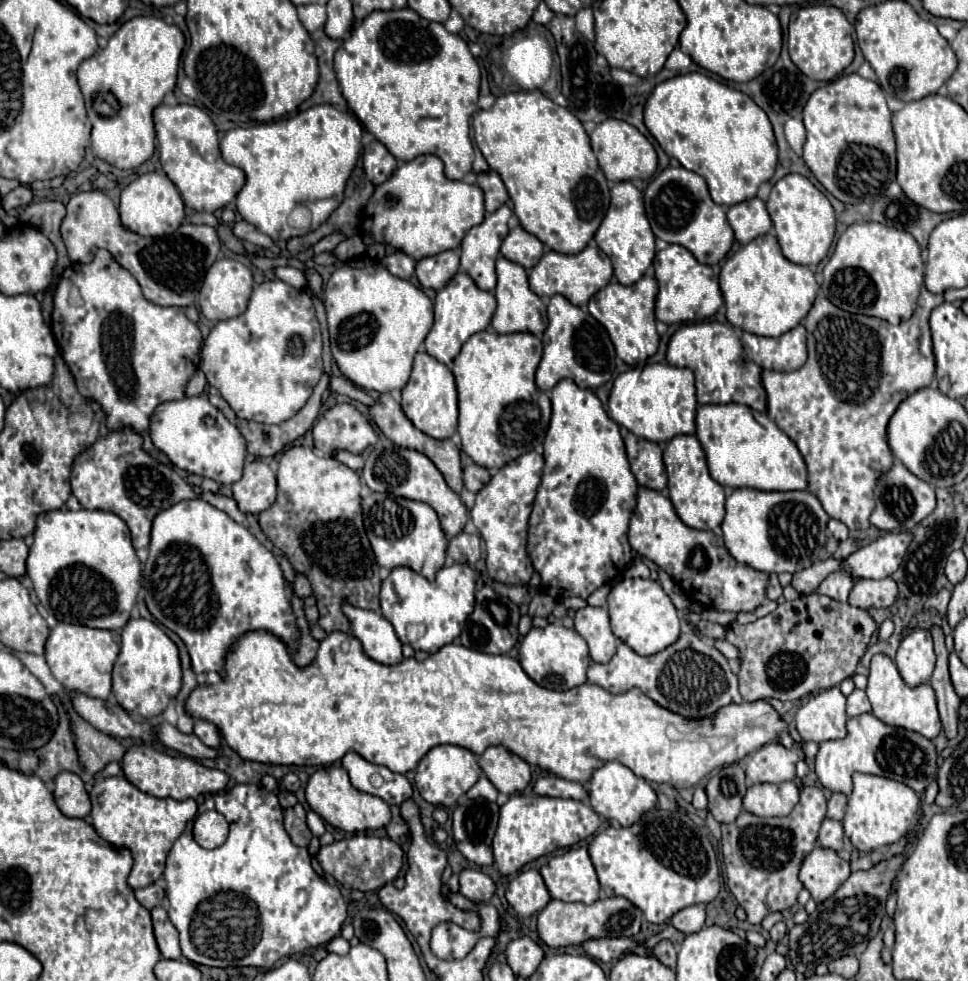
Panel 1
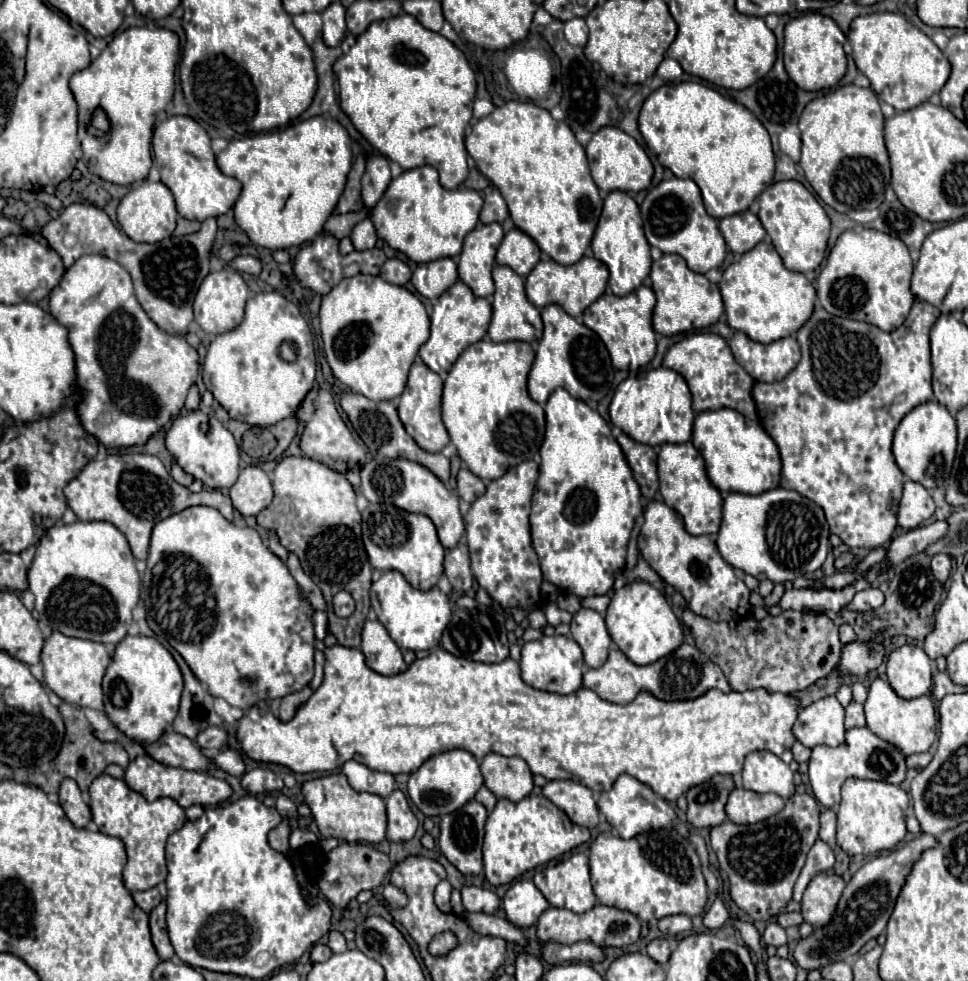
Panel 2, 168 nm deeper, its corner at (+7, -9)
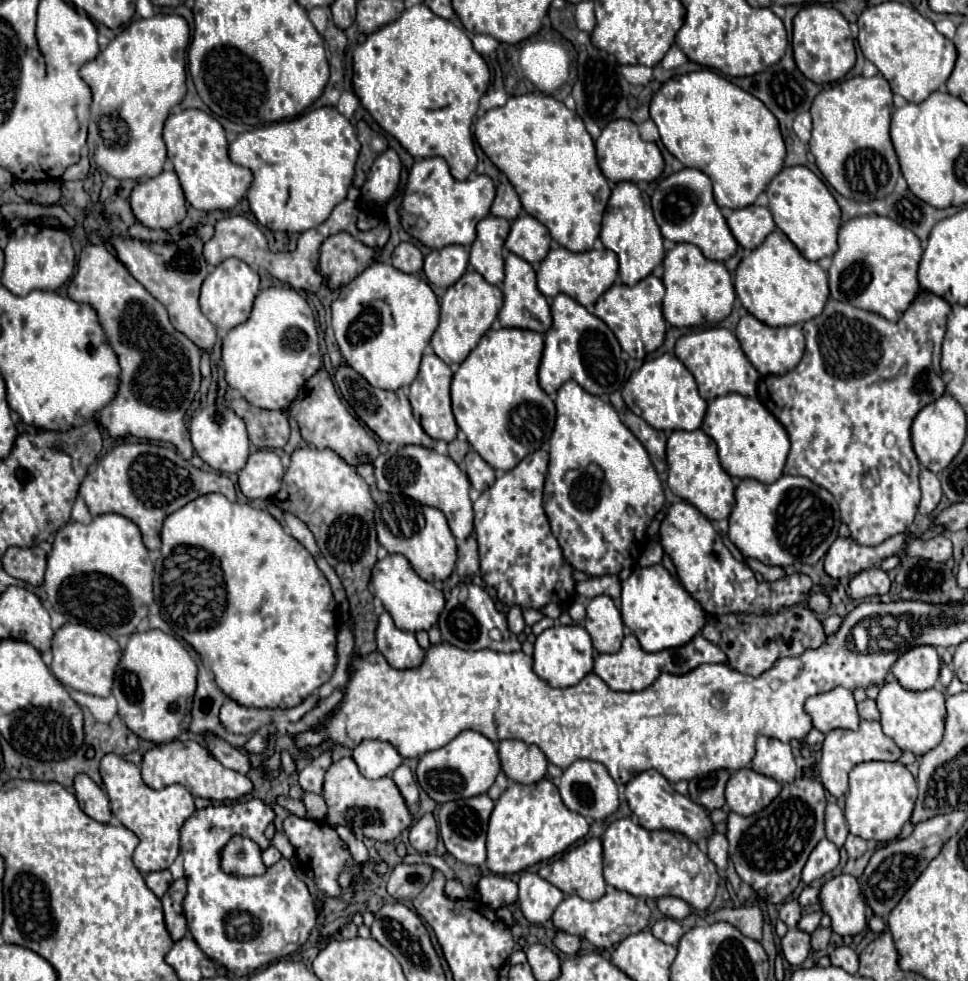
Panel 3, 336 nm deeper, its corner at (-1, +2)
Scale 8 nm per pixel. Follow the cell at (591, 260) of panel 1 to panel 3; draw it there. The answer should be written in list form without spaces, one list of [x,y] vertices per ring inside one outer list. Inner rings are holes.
[[[558,247],[552,249],[538,267],[538,289],[546,297],[556,297],[558,293],[566,293],[574,301],[584,305],[588,311],[594,311],[596,299],[616,281],[616,277],[618,277],[618,257],[610,249],[604,251],[592,249],[584,253],[574,253],[570,249]]]

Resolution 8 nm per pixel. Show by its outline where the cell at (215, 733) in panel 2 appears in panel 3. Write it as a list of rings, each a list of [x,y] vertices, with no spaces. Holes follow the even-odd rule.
[[[312,695],[308,701],[300,703],[298,707],[292,709],[246,709],[234,701],[226,701],[220,707],[220,721],[226,731],[230,733],[240,733],[248,735],[258,729],[262,729],[268,723],[286,723],[286,721],[300,721],[310,709],[318,705],[320,697]]]

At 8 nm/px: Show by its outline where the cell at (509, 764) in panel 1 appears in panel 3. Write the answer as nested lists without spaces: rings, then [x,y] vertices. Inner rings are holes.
[[[504,739],[498,743],[502,771],[516,783],[536,783],[546,775],[548,759],[536,747],[518,739]]]

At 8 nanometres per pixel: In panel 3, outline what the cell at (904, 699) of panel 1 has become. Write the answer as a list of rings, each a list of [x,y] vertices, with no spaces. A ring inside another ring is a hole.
[[[898,681],[884,683],[880,695],[876,699],[878,711],[882,715],[880,723],[884,733],[902,749],[912,751],[916,757],[922,757],[930,749],[934,749],[944,735],[944,719],[946,719],[946,697],[938,689],[926,691],[908,691]]]

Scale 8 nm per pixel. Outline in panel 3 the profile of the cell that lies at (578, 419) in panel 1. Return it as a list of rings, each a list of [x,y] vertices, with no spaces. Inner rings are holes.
[[[566,381],[556,397],[556,423],[550,437],[552,471],[548,465],[544,485],[544,509],[550,519],[554,537],[558,539],[568,563],[594,577],[620,573],[632,567],[642,553],[642,539],[654,515],[664,507],[666,497],[662,481],[646,453],[644,445],[620,421],[614,407],[596,395],[584,391],[576,381]]]

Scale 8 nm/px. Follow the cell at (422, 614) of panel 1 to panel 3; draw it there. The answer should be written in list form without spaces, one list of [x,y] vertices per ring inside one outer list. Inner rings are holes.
[[[386,555],[384,559],[376,561],[372,569],[372,587],[374,587],[374,595],[382,601],[386,611],[392,615],[398,629],[408,629],[412,633],[430,629],[436,623],[440,609],[444,609],[442,591],[438,591],[432,583],[420,579],[404,555]]]

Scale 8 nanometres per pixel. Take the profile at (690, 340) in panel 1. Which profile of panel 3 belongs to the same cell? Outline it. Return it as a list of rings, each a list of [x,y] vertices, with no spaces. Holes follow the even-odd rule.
[[[714,327],[714,329],[692,331],[688,335],[682,335],[676,341],[676,357],[694,375],[700,397],[706,401],[712,401],[726,393],[740,393],[740,395],[756,397],[756,385],[758,385],[760,375],[756,373],[752,363],[744,357],[740,343],[732,331],[724,327]]]

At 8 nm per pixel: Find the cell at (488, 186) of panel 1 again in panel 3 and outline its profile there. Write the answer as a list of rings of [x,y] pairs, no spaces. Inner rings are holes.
[[[502,177],[500,185],[496,189],[496,199],[492,203],[492,215],[514,221],[520,213],[522,213],[522,203],[518,199],[518,193],[510,185],[510,181],[506,177]]]

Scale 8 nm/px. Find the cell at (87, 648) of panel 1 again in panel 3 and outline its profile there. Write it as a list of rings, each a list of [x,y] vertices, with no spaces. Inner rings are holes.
[[[66,623],[54,633],[52,655],[54,655],[54,659],[52,659],[50,669],[62,685],[88,693],[88,695],[98,695],[98,697],[110,695],[114,671],[122,657],[120,645],[110,635],[100,633],[96,629],[88,629],[78,623]]]

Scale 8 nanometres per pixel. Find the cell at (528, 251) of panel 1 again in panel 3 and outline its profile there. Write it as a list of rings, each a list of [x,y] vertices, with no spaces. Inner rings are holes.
[[[522,213],[512,223],[510,235],[506,239],[506,249],[534,265],[546,257],[550,243],[552,243],[552,237],[548,229],[540,221],[536,221],[532,215]]]

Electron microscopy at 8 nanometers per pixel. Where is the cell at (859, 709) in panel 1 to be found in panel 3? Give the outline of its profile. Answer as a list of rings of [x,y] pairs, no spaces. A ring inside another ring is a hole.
[[[866,699],[866,701],[858,703],[858,715],[860,715],[862,719],[872,719],[872,721],[878,721],[878,719],[880,719],[880,711],[876,709],[876,701]]]

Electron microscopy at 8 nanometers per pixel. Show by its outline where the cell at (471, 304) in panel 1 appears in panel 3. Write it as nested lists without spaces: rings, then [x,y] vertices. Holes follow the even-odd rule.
[[[468,271],[460,277],[458,283],[454,283],[450,289],[446,289],[442,301],[440,301],[440,321],[438,329],[432,335],[432,349],[434,353],[448,365],[462,363],[468,353],[476,347],[480,337],[492,327],[500,307],[502,307],[502,291],[496,285],[490,285],[480,277],[476,271]]]

